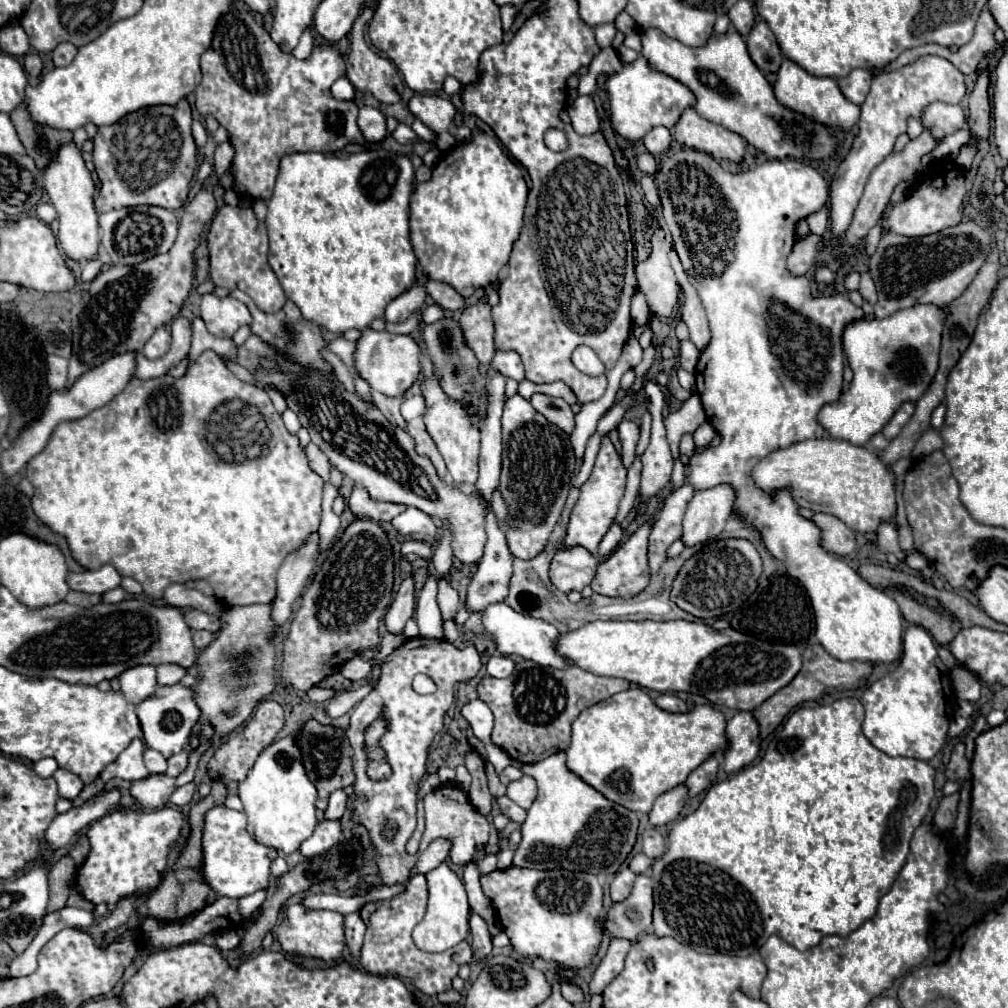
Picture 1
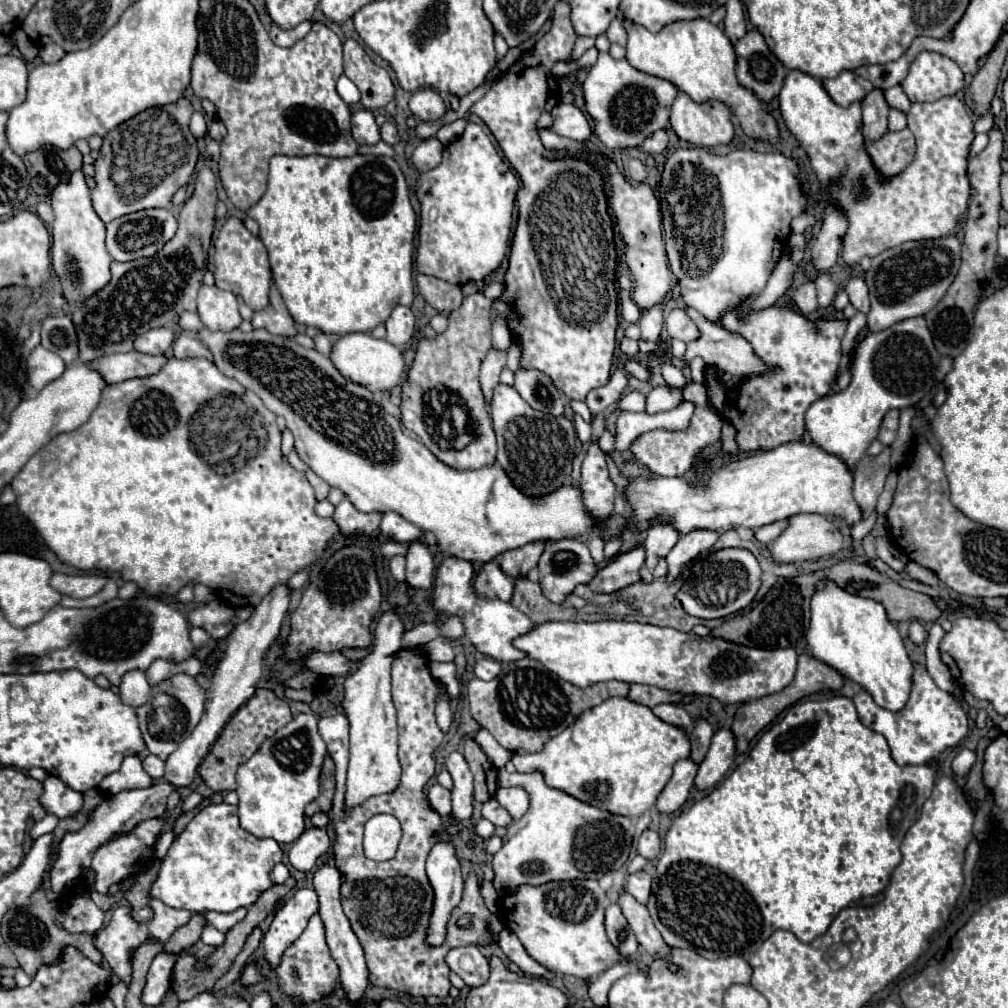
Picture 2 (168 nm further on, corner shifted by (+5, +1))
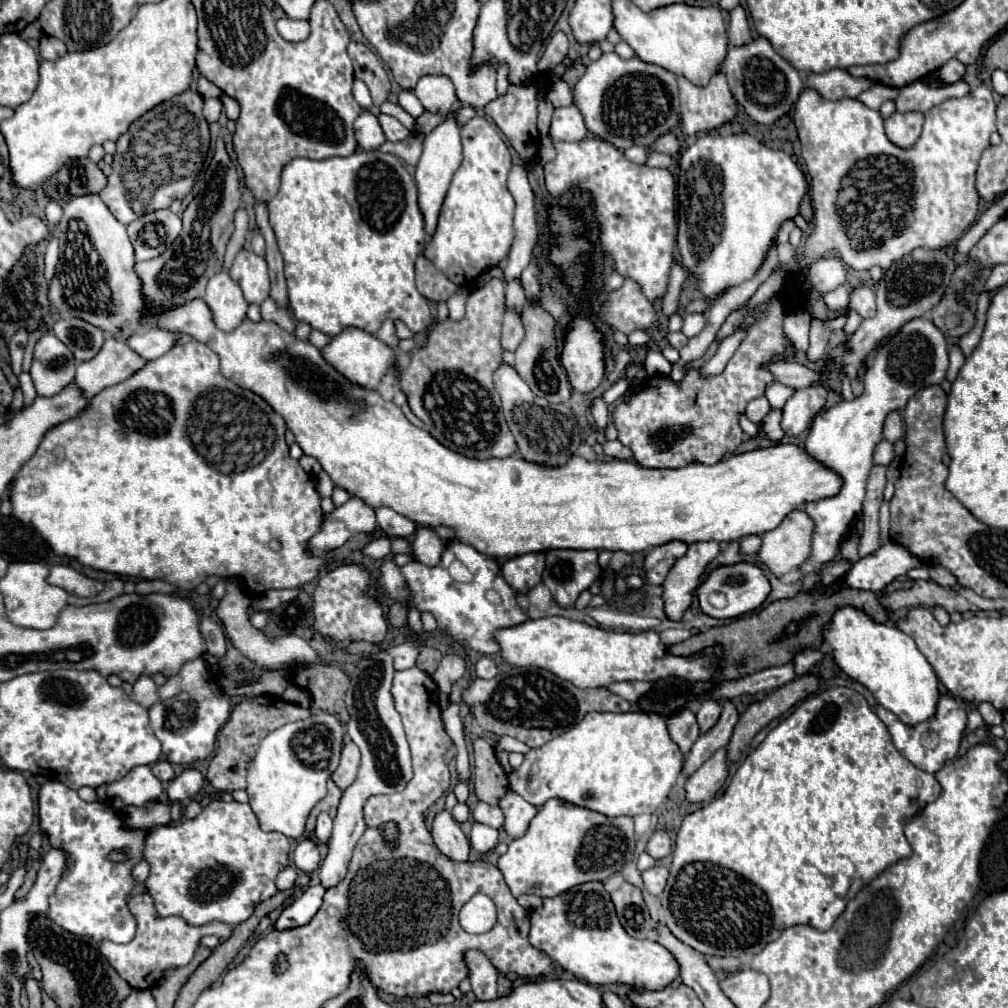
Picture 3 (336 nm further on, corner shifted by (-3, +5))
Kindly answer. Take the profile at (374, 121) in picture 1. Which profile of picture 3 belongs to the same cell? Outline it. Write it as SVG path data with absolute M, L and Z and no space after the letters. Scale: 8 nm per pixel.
M364 110L356 118L354 130L356 130L356 140L362 150L376 150L382 142L386 142L384 132L380 130L380 122L378 122L376 114L372 114L370 110Z

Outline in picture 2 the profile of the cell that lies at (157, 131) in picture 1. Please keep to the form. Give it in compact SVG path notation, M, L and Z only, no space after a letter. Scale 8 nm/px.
M180 98L174 104L166 104L160 108L148 108L134 118L122 122L118 128L114 128L108 138L104 138L102 150L96 166L96 188L92 190L92 204L96 204L96 214L102 222L112 222L124 214L132 214L146 208L168 208L174 192L188 184L196 160L198 160L198 146L196 138L188 128L190 116L192 116L192 104L186 98Z

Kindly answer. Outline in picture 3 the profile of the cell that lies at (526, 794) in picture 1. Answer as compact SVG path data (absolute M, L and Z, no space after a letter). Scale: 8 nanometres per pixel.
M508 790L506 796L500 800L500 808L506 816L504 828L510 838L518 838L528 828L528 822L536 816L536 806L526 802L518 792Z

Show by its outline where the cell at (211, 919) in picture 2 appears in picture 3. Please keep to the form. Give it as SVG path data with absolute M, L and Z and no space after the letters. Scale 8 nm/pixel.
M136 892L128 900L128 908L132 916L138 922L136 936L128 944L116 944L110 940L100 942L100 952L106 956L106 960L116 968L116 972L132 986L132 988L152 988L152 984L158 982L162 970L184 966L192 960L194 950L202 936L216 934L220 938L228 938L234 930L234 926L226 922L208 922L202 926L192 926L180 916L158 916L154 908L154 900L148 892Z

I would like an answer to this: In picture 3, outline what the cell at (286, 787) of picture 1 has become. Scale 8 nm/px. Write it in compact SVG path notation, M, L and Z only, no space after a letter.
M318 712L306 720L284 724L270 732L248 768L248 798L262 830L274 830L288 838L304 834L310 810L326 796L328 776L340 762L344 728L334 714Z

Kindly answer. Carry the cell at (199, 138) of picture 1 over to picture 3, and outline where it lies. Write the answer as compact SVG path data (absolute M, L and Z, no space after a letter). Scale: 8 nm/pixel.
M218 98L204 100L204 118L206 118L208 124L216 122L218 116L220 116L220 112L222 112L222 102Z

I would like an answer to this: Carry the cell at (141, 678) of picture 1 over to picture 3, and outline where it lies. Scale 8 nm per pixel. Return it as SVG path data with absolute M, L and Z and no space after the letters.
M140 676L136 680L132 700L138 702L140 706L144 706L144 708L148 708L154 702L158 702L158 688L156 688L156 684L154 684L154 680L150 676Z

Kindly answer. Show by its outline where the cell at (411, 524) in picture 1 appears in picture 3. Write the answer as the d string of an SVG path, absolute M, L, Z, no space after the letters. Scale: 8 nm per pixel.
M378 508L376 520L380 530L390 538L410 538L416 532L416 524L400 514L396 514L392 508Z

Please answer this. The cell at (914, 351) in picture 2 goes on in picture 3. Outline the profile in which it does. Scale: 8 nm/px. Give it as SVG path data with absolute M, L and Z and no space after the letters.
M914 318L876 350L874 360L864 374L864 392L850 402L842 400L832 408L822 410L814 418L810 434L806 438L806 450L816 460L834 468L844 480L838 496L806 504L806 512L816 524L810 556L816 566L824 566L834 560L842 534L852 528L858 512L862 510L866 478L872 466L874 448L882 440L882 426L886 414L892 410L904 410L908 400L916 392L940 384L946 376L946 368L948 346L944 334L936 330L936 326L932 326L930 318Z

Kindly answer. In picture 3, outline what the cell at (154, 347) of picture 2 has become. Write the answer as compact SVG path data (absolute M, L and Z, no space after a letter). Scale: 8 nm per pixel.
M144 328L128 338L128 346L146 360L156 360L164 356L174 344L174 334L164 328Z

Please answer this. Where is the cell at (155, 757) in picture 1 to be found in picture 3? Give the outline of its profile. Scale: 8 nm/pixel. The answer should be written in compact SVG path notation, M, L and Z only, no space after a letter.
M158 760L158 762L154 762L154 764L152 764L152 772L154 772L154 776L156 776L158 780L162 780L162 782L170 782L170 780L174 778L174 768L172 768L172 764L170 764L168 760Z

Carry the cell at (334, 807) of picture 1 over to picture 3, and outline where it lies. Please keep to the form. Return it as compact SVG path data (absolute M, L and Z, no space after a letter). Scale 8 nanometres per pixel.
M322 812L318 816L318 824L316 824L316 830L314 830L318 842L328 842L330 832L332 832L332 818L326 812Z

